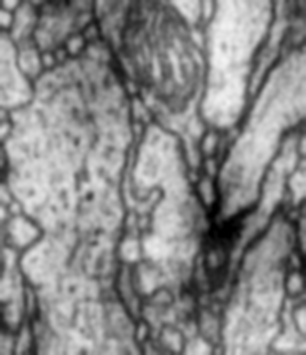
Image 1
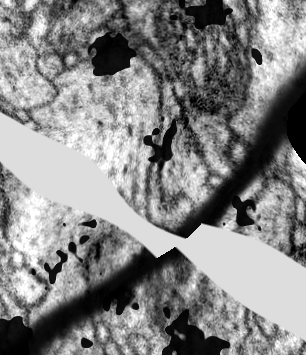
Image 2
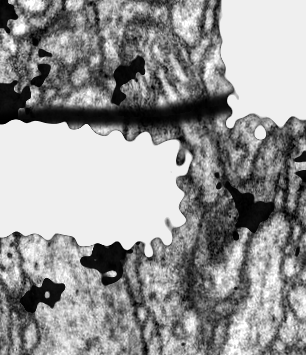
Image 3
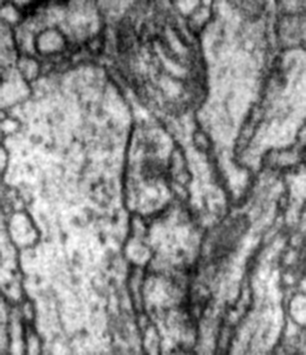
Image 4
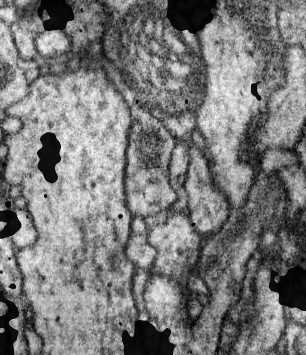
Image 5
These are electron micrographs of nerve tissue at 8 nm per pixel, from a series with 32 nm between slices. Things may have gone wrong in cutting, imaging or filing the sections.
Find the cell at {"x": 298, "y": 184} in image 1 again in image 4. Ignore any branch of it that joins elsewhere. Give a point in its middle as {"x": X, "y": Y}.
{"x": 298, "y": 180}

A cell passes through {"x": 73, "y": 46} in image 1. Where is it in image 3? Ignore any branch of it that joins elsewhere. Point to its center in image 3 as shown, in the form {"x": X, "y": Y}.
{"x": 80, "y": 76}

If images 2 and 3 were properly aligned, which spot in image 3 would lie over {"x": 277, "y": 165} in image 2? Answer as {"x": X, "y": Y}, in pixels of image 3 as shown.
{"x": 289, "y": 191}

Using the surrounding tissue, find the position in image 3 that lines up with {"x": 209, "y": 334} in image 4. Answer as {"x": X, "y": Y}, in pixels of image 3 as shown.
{"x": 208, "y": 321}

